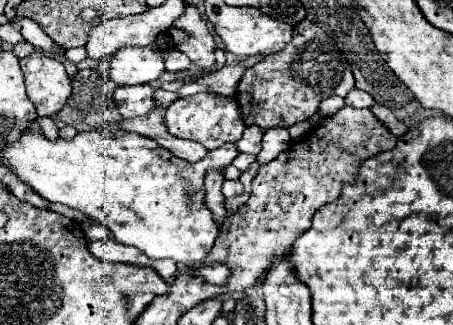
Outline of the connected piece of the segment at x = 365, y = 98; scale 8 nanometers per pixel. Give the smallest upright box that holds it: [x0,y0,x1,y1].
[345,89,373,109]

